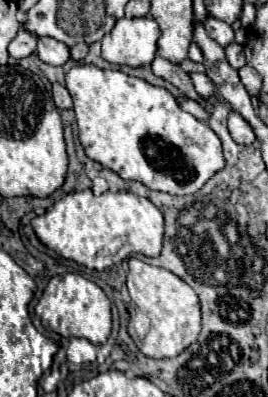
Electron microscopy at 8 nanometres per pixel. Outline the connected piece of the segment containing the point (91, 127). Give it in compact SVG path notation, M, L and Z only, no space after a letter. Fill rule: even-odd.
M75 65L67 73L65 83L73 97L73 109L77 113L79 125L79 141L87 157L115 171L121 179L141 181L153 191L163 191L171 195L191 195L197 193L217 171L225 167L219 137L207 123L183 111L177 99L167 89L153 87L143 79L125 75L123 71L103 71L95 65Z

